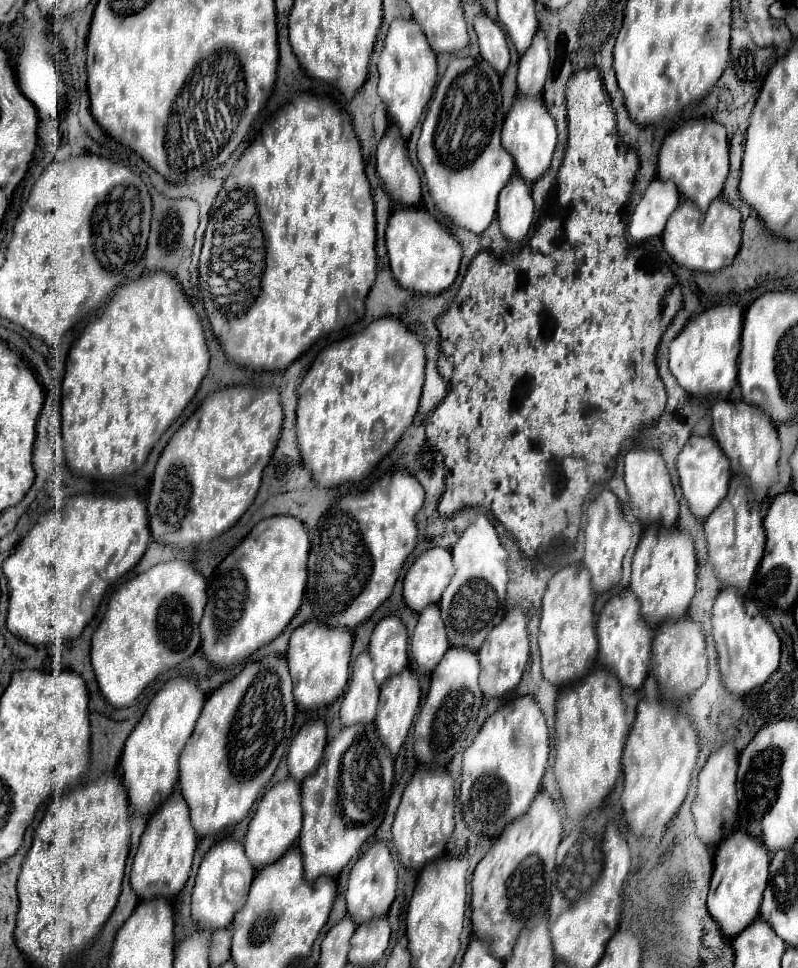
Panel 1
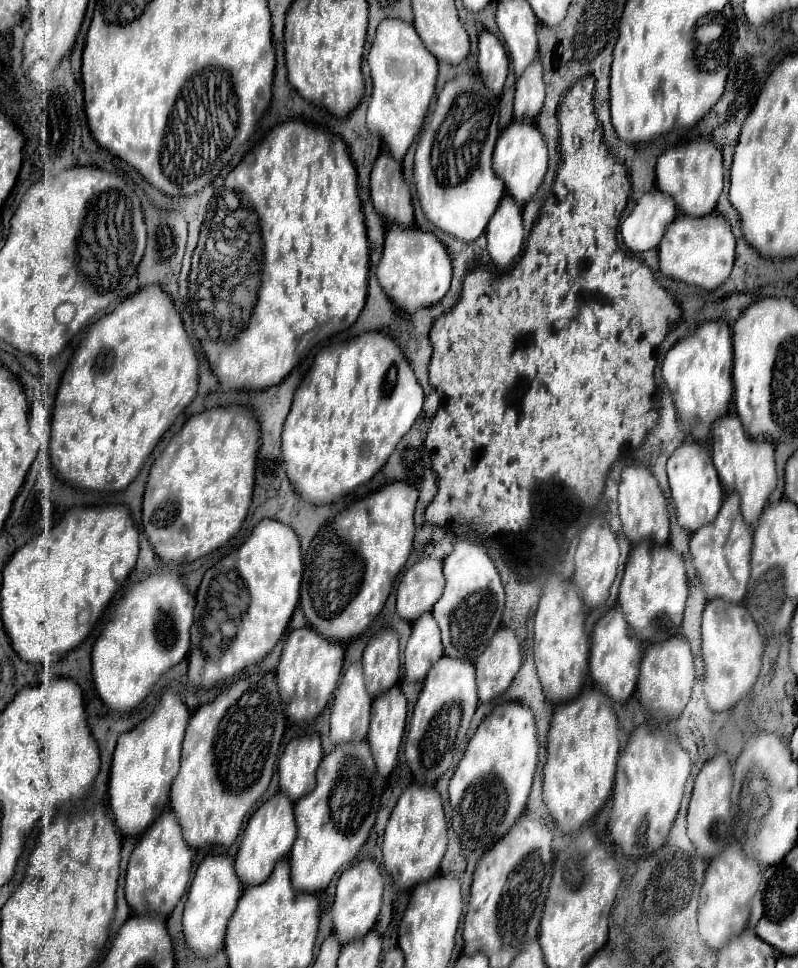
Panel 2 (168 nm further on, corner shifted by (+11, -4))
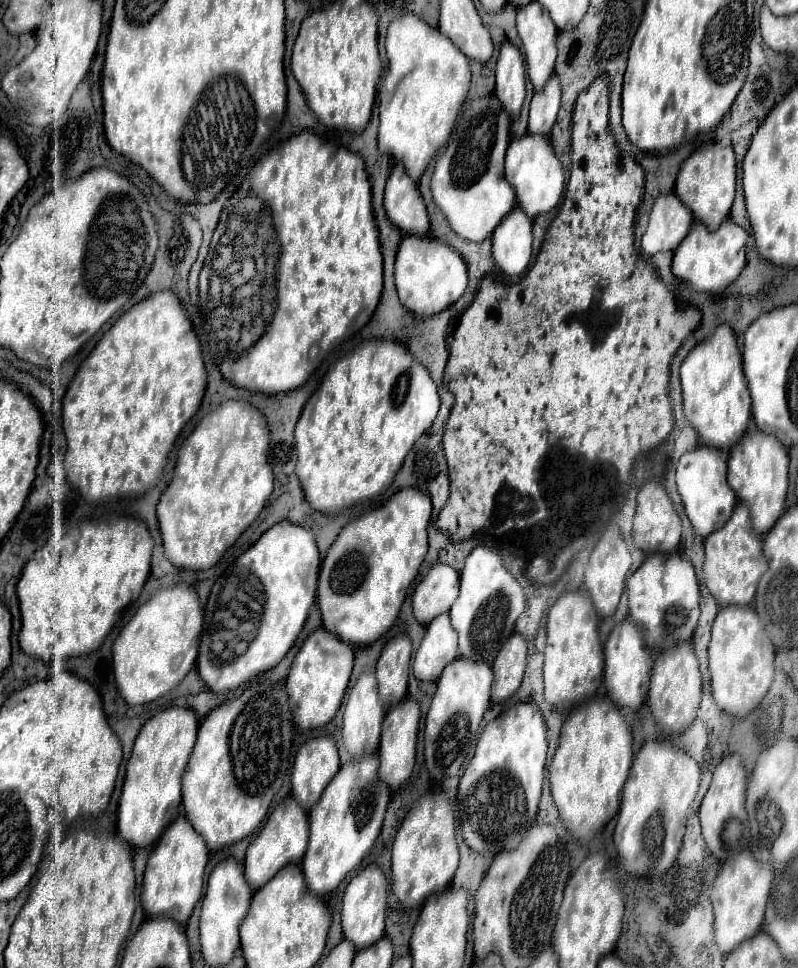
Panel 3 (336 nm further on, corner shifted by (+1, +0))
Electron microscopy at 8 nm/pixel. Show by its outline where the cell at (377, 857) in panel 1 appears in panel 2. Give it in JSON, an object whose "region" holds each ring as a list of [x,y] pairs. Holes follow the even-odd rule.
{"region":[[[364,858],[350,868],[342,872],[336,886],[336,898],[332,904],[332,920],[334,920],[334,934],[342,944],[364,938],[372,926],[376,924],[376,916],[382,906],[382,890],[384,890],[384,878],[374,864],[372,858]]]}

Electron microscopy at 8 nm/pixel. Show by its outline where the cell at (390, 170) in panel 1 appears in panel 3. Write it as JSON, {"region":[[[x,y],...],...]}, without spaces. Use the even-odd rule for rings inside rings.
{"region":[[[398,162],[394,164],[386,182],[384,208],[392,224],[404,230],[406,234],[424,236],[430,228],[428,212],[418,192],[418,186]]]}

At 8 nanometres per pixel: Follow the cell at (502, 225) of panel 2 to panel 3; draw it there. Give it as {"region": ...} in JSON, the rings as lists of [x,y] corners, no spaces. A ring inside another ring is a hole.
{"region":[[[518,206],[504,216],[492,234],[492,256],[508,274],[522,274],[532,258],[532,220]]]}

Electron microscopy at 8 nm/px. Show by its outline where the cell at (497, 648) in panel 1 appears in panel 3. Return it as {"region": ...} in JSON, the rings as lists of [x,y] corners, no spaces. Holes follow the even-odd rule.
{"region":[[[512,634],[512,638],[504,642],[500,654],[492,664],[494,670],[492,702],[502,702],[518,690],[526,668],[526,658],[528,658],[526,640],[520,634]]]}

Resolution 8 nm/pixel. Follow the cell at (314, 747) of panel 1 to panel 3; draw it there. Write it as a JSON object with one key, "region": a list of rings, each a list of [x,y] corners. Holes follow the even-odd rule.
{"region":[[[318,736],[304,742],[294,758],[292,766],[292,796],[310,810],[318,800],[328,782],[340,768],[338,748],[332,736]]]}

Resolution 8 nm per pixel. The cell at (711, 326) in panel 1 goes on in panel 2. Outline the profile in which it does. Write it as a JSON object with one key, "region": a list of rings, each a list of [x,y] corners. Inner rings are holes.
{"region":[[[722,320],[702,324],[694,334],[682,338],[666,354],[662,378],[674,396],[674,406],[686,434],[696,440],[710,436],[712,424],[724,418],[732,400],[732,332]]]}

